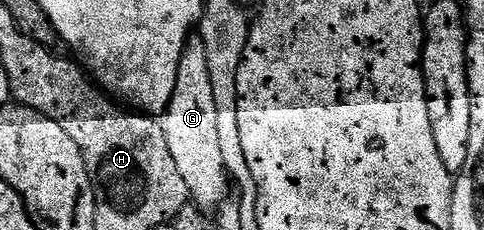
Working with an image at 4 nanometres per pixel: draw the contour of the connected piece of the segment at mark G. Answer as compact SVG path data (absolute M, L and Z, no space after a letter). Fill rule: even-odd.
M198 35L192 36L185 47L177 73L177 87L162 122L165 139L169 139L169 151L185 178L190 200L204 211L218 210L228 200L229 178L225 159L221 159L217 102L213 99L213 79L209 77L209 55L205 53L205 43Z

